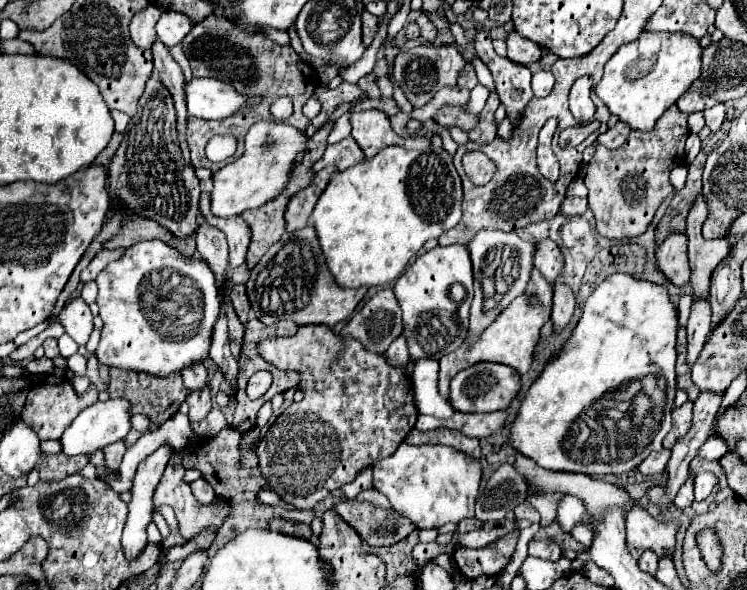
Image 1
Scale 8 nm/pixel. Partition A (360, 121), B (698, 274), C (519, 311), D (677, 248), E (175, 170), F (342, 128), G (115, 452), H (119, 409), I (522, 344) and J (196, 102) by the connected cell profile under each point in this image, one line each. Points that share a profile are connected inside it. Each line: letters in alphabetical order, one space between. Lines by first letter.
A
B
C I
D
E
F
G
H
J

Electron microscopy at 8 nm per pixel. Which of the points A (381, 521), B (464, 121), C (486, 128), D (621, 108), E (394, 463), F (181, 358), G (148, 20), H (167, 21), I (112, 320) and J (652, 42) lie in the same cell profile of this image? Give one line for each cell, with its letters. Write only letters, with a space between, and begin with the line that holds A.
A
B
C
D J
E
F I
G
H

